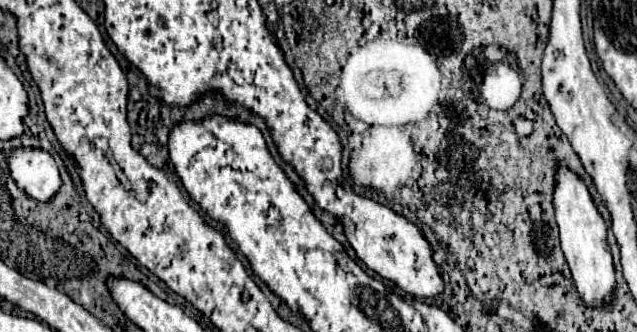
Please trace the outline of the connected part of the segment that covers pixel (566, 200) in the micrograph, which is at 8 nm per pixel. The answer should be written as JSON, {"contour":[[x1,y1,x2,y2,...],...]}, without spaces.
{"contour":[[566,167,556,171,556,189,554,189,554,209,556,221,560,227,560,243,566,257,566,263,572,271,574,287,580,295,580,301,588,309,610,307,616,299,616,273,612,263,612,253,606,243,606,225,600,217,586,185,578,179,576,173]]}

